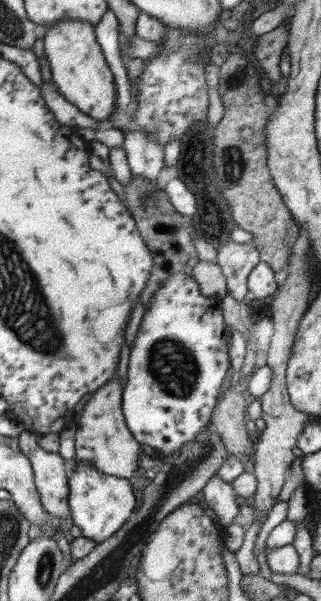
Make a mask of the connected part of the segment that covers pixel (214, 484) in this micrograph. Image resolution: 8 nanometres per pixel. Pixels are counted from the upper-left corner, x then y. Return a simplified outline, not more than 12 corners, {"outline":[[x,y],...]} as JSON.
{"outline":[[215,477],[205,486],[206,506],[222,526],[234,524],[240,508],[232,484]]}

